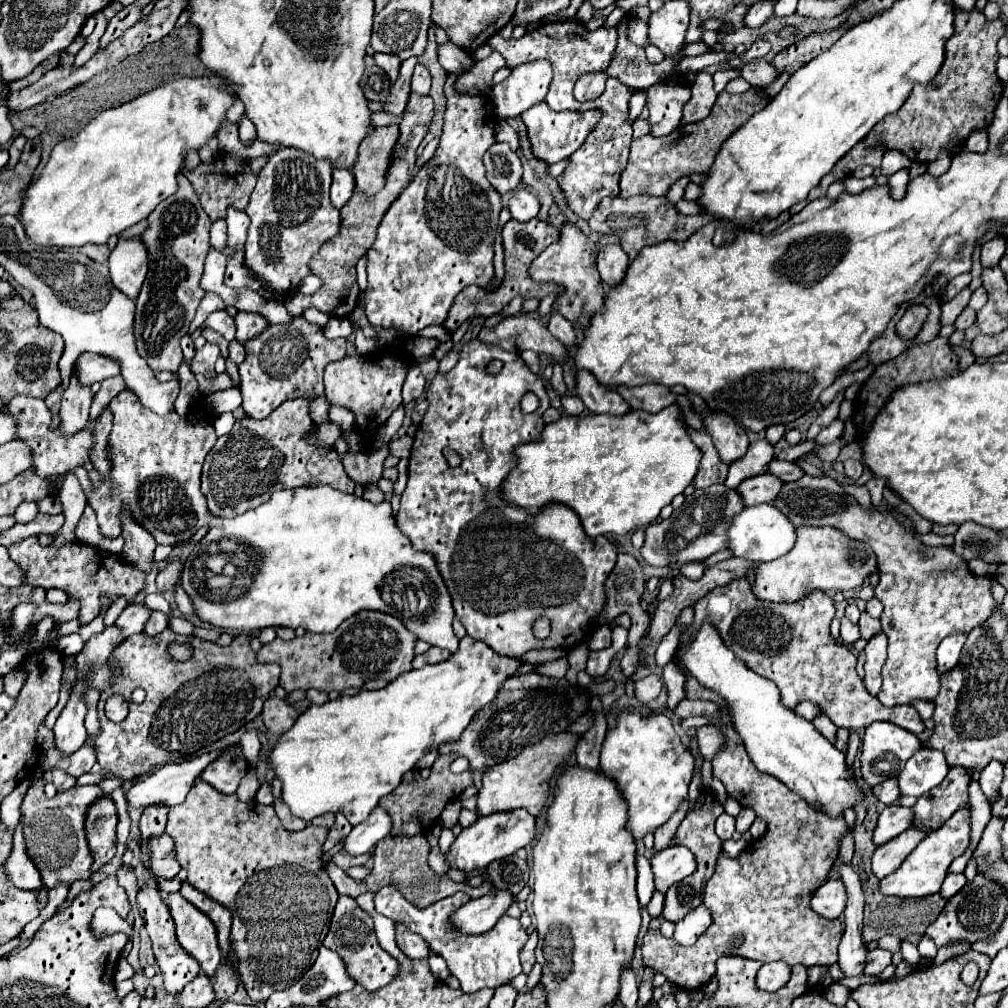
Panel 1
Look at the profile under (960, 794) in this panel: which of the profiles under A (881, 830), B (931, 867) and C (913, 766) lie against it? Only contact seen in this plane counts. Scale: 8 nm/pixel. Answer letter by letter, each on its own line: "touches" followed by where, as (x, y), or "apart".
A: touches (913, 814)
B: touches (951, 815)
C: touches (935, 786)

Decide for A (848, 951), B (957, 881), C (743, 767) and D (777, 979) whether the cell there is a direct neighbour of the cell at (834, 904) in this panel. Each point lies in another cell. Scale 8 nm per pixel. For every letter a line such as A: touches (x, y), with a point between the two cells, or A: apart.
A: touches (846, 893)
B: apart
C: touches (815, 911)
D: apart

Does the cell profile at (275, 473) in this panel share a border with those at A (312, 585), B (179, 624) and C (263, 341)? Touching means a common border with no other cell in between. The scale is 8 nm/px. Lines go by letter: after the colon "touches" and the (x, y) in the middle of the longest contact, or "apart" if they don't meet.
A: touches (288, 488)
B: apart
C: touches (277, 406)

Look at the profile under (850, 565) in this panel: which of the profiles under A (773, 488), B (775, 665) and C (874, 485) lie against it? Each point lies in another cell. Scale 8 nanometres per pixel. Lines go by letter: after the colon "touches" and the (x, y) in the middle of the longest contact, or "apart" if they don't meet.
A: apart
B: touches (786, 601)
C: apart

